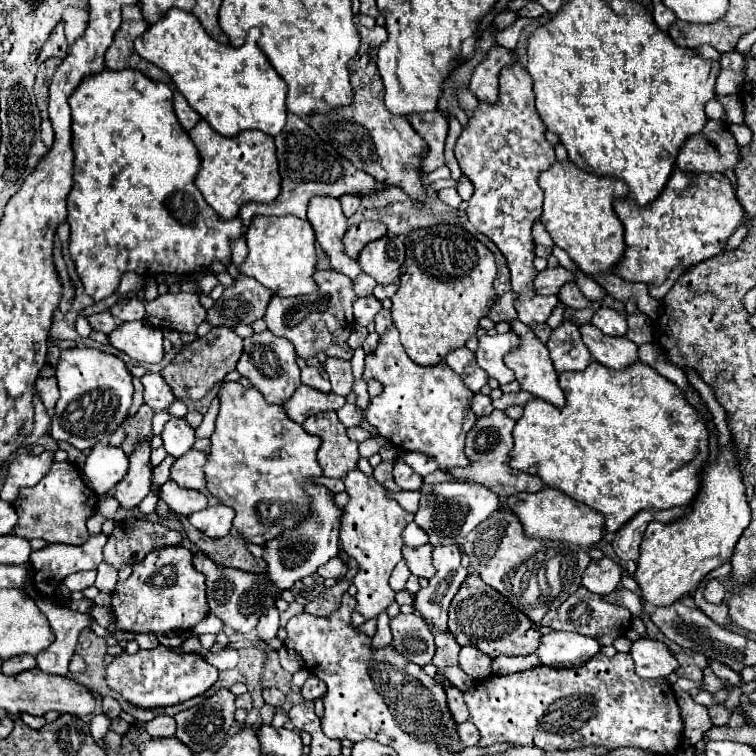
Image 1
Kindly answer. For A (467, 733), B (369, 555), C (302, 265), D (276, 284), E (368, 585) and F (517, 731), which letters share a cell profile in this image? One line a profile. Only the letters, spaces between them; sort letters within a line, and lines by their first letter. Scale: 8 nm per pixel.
A
B E
C D
F

